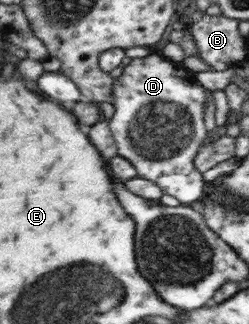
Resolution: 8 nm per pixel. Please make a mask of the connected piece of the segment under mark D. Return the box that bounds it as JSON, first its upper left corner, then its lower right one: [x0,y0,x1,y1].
[107,50,206,206]

